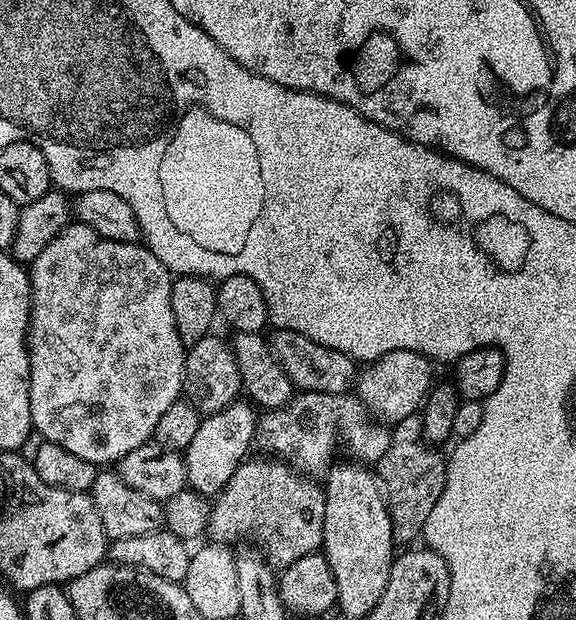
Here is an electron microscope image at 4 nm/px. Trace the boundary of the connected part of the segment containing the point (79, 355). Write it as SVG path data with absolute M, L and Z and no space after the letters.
M72 222L48 243L46 250L42 250L38 254L38 258L32 260L30 275L32 277L32 312L28 315L28 357L30 358L30 418L32 419L32 427L38 433L38 436L40 432L39 439L41 441L57 444L64 447L65 450L71 450L74 454L78 454L78 458L86 458L86 462L97 466L115 465L126 454L130 454L130 450L138 450L138 446L149 443L153 439L158 426L158 418L162 418L162 414L166 414L166 410L170 410L170 406L174 406L174 402L181 399L184 391L184 354L186 345L182 342L182 338L178 338L178 326L174 326L174 310L170 310L170 290L174 279L173 273L169 272L166 266L162 266L162 262L158 262L158 258L154 258L152 251L143 243L114 242L110 238L102 238L102 234L98 234L90 226Z

